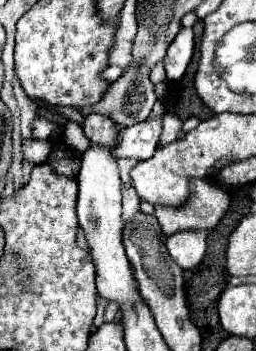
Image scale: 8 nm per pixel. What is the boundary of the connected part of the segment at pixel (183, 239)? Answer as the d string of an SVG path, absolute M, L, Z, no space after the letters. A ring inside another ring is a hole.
M207 229L179 231L167 239L167 251L181 269L197 267L207 253Z

